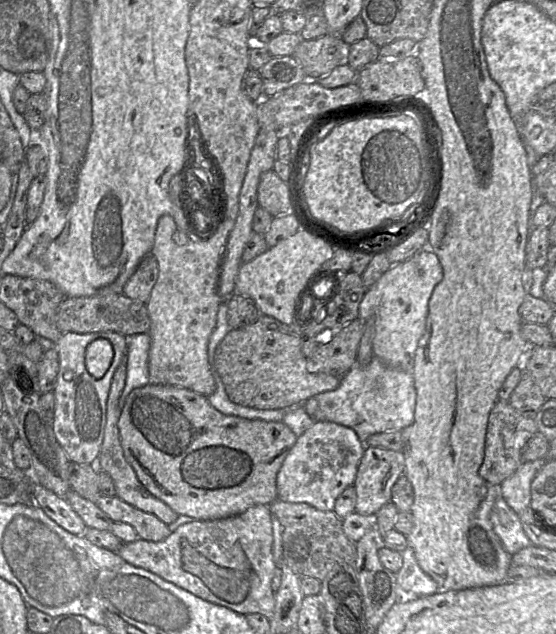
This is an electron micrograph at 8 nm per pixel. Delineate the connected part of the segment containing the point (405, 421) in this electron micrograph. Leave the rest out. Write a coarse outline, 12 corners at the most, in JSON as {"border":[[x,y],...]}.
{"border":[[377,363],[315,398],[315,421],[376,433],[414,422],[411,370]]}

